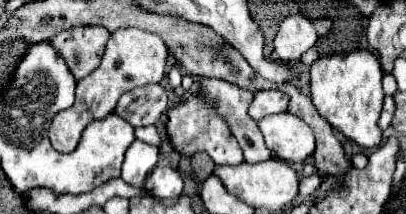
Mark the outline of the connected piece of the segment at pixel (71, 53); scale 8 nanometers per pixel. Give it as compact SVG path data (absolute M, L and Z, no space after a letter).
M72 26L50 38L50 46L66 60L76 80L86 78L100 64L110 32L104 26Z

